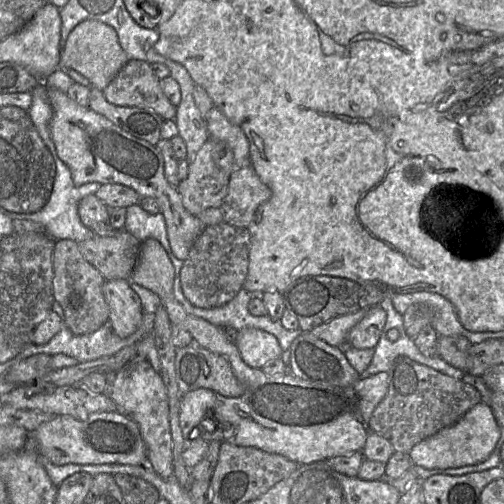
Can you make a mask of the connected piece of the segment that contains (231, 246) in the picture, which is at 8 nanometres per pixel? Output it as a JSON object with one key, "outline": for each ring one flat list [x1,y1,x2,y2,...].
{"outline":[[221,222,203,229,184,261,180,279,184,296,194,306,211,309,230,302,243,289,249,270,251,233]]}

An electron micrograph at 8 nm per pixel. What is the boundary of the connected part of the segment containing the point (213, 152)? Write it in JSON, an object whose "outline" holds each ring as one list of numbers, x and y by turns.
{"outline":[[208,139,190,163,188,176,181,181,178,192,186,210,198,216,208,208,220,208,228,195,230,176,233,170,232,149,221,141]]}

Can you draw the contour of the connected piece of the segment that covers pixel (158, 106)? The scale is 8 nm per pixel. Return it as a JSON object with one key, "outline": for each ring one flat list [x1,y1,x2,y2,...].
{"outline":[[129,60,102,91,113,105,150,108,164,120,175,119,177,106,165,96,160,79,148,62]]}

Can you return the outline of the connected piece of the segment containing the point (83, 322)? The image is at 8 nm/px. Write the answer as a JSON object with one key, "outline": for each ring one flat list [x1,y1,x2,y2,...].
{"outline":[[70,239,55,242,53,252,53,295,64,311,64,323,75,335,91,334,109,322,109,307,103,292,105,278,83,256,78,243]]}

